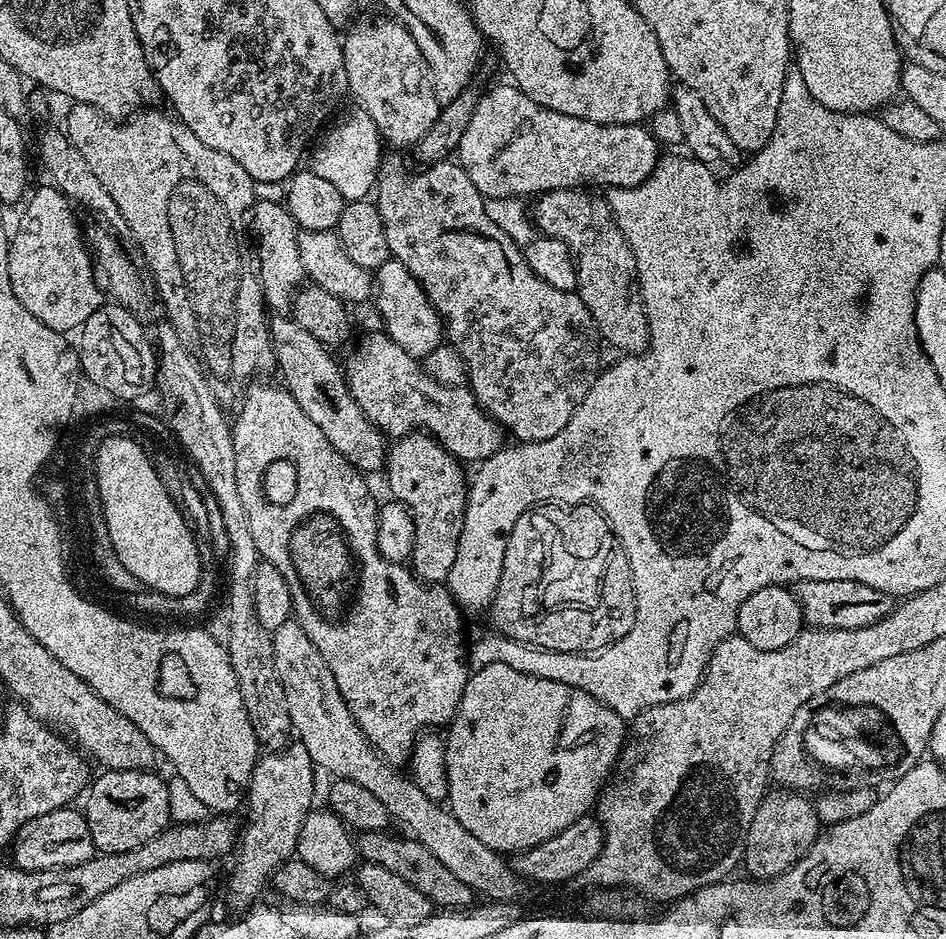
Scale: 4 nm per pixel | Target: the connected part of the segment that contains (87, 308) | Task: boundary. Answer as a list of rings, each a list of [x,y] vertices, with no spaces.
[[[51,186],[34,192],[23,205],[24,213],[16,233],[13,231],[10,236],[10,286],[14,286],[14,294],[24,301],[26,310],[30,310],[38,322],[50,326],[55,332],[72,334],[102,303],[102,293],[96,284],[94,257],[82,232],[80,236],[76,216],[72,213],[72,201]]]

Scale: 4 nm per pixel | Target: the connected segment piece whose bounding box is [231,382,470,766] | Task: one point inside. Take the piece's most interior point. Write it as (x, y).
(395, 643)

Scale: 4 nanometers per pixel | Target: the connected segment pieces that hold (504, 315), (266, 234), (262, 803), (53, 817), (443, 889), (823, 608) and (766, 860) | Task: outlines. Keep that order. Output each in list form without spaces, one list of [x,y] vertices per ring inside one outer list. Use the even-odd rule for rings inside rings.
[[[385,155],[381,159],[379,176],[376,177],[374,187],[374,203],[377,210],[380,211],[380,217],[384,223],[386,246],[391,259],[402,262],[402,266],[406,266],[406,270],[410,270],[410,274],[414,274],[414,278],[427,294],[428,301],[436,307],[436,312],[446,325],[447,343],[459,352],[461,358],[464,359],[464,365],[468,367],[467,387],[471,388],[472,393],[476,396],[476,403],[489,416],[493,416],[500,423],[501,428],[507,430],[511,435],[513,432],[517,441],[529,444],[530,442],[542,442],[546,438],[554,438],[554,434],[558,434],[558,430],[562,430],[566,426],[566,422],[570,422],[574,410],[578,410],[582,398],[586,398],[586,394],[591,390],[592,383],[595,382],[602,368],[602,363],[600,364],[602,340],[598,335],[598,325],[594,322],[590,310],[586,310],[586,302],[582,302],[582,298],[575,292],[554,290],[554,286],[550,286],[550,282],[542,282],[542,278],[538,278],[538,274],[534,274],[534,270],[530,270],[521,245],[512,240],[506,234],[506,230],[502,230],[492,221],[485,197],[480,195],[478,186],[474,186],[474,182],[470,182],[466,170],[460,167],[459,163],[453,162],[451,159],[439,160],[437,164],[429,164],[416,170],[420,172],[408,172],[403,158],[400,157],[403,155],[392,155],[396,156]]]
[[[257,199],[250,214],[250,222],[265,305],[275,315],[287,315],[291,311],[292,299],[305,279],[301,254],[298,253],[300,230],[282,202]]]
[[[289,742],[283,748],[265,751],[257,759],[246,793],[249,824],[248,828],[246,824],[243,829],[238,844],[240,857],[228,880],[228,900],[234,907],[243,910],[252,908],[257,903],[256,895],[260,887],[269,883],[277,868],[295,857],[302,822],[306,822],[314,808],[312,799],[316,796],[316,776],[318,769],[310,754],[306,754],[306,746],[298,742]]]
[[[76,806],[50,810],[50,814],[38,814],[38,818],[30,818],[30,822],[18,830],[10,849],[11,859],[16,859],[13,860],[15,867],[27,872],[78,866],[82,862],[90,862],[95,855],[97,851],[94,838],[90,838],[88,819]]]
[[[388,830],[359,833],[355,837],[359,859],[370,864],[386,866],[386,870],[398,874],[398,878],[410,882],[414,890],[426,894],[428,901],[437,909],[455,910],[472,907],[474,903],[472,888],[466,886],[466,882],[461,882],[451,870],[446,870],[446,866],[442,866],[442,862],[438,862],[438,858],[434,858],[434,854],[430,854],[430,850],[422,846],[422,842],[409,838],[407,835],[404,835],[405,837],[391,836],[390,833],[391,831]]]
[[[798,580],[791,585],[790,591],[800,603],[804,615],[804,622],[808,628],[825,628],[826,630],[858,630],[862,626],[874,626],[886,614],[890,614],[894,607],[893,597],[882,590],[874,590],[874,586],[866,586],[862,582],[849,580]]]
[[[775,790],[769,791],[760,805],[756,808],[754,822],[750,822],[750,830],[744,839],[744,854],[742,857],[742,868],[745,868],[747,875],[751,879],[759,882],[761,880],[773,880],[775,876],[781,876],[790,866],[797,864],[803,856],[810,850],[810,846],[820,837],[822,825],[816,805],[811,799],[805,798],[795,790]]]

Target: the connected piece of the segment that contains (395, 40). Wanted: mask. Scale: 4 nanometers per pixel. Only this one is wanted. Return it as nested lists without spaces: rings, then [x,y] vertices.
[[[383,18],[377,24],[353,23],[343,37],[344,61],[346,62],[346,78],[351,99],[374,120],[374,125],[385,145],[393,144],[393,149],[411,149],[434,126],[434,118],[438,118],[442,107],[434,94],[432,75],[428,69],[426,58],[422,58],[422,50],[418,50],[418,42],[410,34],[407,26],[395,18]]]

